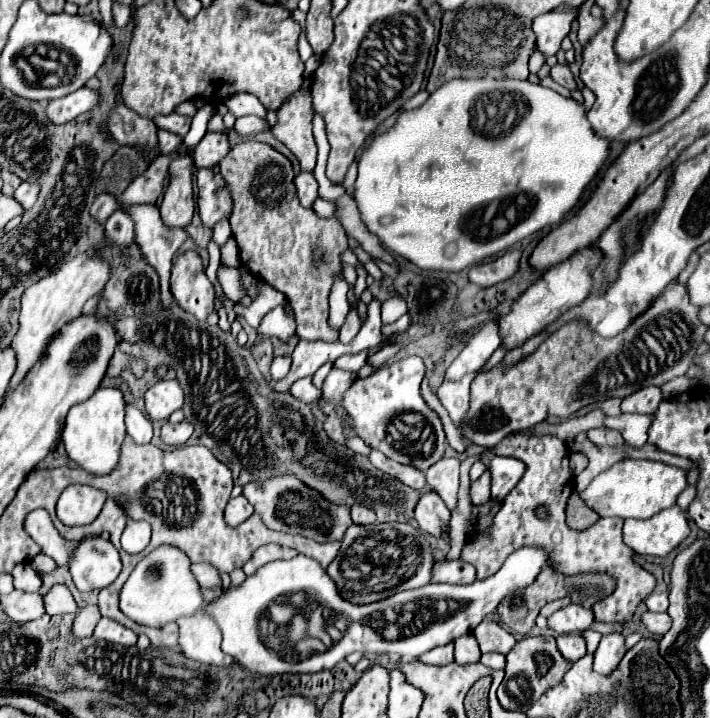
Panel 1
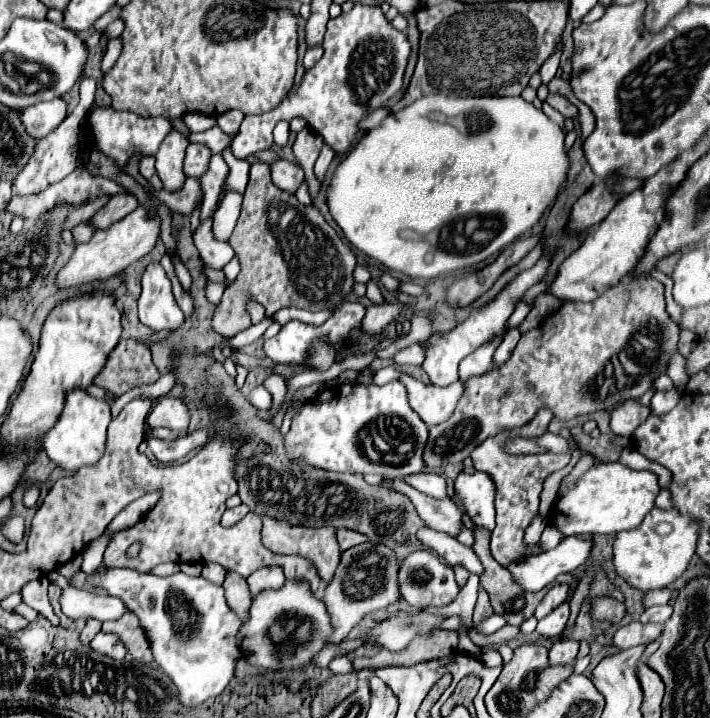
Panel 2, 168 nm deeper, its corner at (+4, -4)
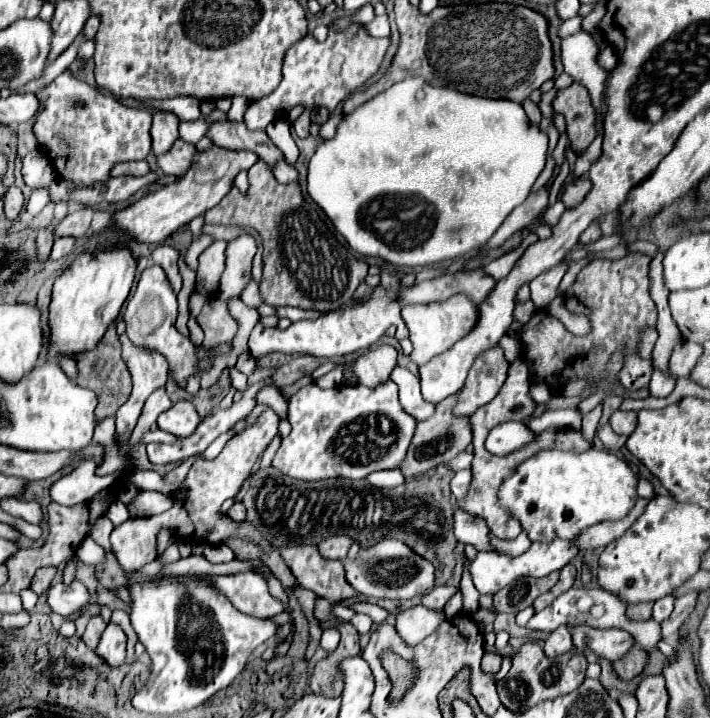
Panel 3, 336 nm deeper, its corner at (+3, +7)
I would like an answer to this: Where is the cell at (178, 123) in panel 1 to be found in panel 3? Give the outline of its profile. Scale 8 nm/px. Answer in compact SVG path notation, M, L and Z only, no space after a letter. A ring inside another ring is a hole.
M69 69L41 89L37 101L41 101L33 125L37 145L53 161L57 177L69 181L73 189L105 183L111 179L111 169L117 163L141 161L151 151L151 111L127 107L117 97L103 95L97 87L77 79Z

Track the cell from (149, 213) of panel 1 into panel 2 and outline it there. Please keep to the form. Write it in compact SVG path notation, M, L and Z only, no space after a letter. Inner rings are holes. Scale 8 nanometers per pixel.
M150 262L142 276L138 318L152 330L176 330L184 322L184 314L174 300L170 280L160 262Z

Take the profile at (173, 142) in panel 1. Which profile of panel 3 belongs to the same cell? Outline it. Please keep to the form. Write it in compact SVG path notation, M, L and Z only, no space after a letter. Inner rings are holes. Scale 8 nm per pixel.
M131 161L131 163L119 163L117 169L113 169L113 177L119 175L131 175L131 177L143 177L149 173L147 161Z

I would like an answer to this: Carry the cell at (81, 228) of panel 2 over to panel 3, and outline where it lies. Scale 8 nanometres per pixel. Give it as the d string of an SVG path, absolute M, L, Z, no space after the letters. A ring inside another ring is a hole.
M61 237L61 239L57 239L57 241L53 243L53 249L51 249L49 259L51 259L51 261L57 261L57 259L65 257L65 255L73 249L73 245L75 245L75 239L71 239L71 237Z

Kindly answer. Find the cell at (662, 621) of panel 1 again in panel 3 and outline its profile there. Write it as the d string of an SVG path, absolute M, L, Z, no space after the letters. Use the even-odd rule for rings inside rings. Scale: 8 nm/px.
M587 625L569 627L573 631L573 645L577 651L589 649L599 659L615 661L633 647L633 637L623 629L595 629Z

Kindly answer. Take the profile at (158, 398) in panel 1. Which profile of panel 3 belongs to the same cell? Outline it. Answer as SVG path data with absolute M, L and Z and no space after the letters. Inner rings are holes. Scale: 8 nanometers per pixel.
M189 401L175 403L171 409L161 413L159 419L157 419L159 429L163 429L167 433L173 433L173 435L177 435L181 439L191 437L199 423L201 423L201 417L197 415L195 407Z

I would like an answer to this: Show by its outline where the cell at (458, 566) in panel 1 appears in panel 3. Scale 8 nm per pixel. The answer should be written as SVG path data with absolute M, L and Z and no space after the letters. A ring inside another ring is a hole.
M383 539L371 547L363 547L361 557L345 557L343 567L349 585L365 597L405 601L423 595L427 589L433 589L435 585L435 567L397 539Z

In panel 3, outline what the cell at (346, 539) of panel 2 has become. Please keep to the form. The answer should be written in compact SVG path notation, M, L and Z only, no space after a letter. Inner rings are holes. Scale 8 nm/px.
M337 535L337 537L329 537L325 541L319 543L319 553L325 559L339 559L343 561L347 557L347 551L351 547L351 539L345 535Z

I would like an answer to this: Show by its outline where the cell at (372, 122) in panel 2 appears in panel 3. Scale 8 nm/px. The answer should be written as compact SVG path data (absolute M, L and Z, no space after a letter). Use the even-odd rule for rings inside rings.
M340 113L338 115L335 115L333 117L330 117L322 126L320 129L320 136L323 139L330 139L335 136L337 125L341 122L341 119L345 117L345 114Z

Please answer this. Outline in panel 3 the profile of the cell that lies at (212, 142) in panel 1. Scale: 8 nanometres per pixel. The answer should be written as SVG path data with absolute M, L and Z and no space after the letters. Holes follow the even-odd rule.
M177 139L175 145L169 149L169 153L163 153L161 157L157 157L157 167L163 175L181 177L189 169L193 155L195 155L195 147L191 143Z

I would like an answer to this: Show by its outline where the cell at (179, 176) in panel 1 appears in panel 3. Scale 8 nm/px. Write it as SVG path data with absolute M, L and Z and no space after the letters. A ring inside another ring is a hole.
M153 113L153 125L151 125L151 139L153 139L153 153L163 155L171 149L171 145L177 141L179 133L179 117L175 113Z

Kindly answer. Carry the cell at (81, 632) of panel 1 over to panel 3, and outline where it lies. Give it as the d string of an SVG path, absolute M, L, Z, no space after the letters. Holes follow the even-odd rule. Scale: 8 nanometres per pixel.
M93 617L93 619L89 621L89 625L87 625L87 629L85 629L83 637L81 637L89 649L93 649L93 651L97 649L97 641L101 639L103 629L105 629L105 621L103 621L101 617Z

